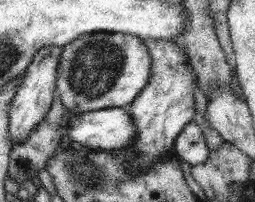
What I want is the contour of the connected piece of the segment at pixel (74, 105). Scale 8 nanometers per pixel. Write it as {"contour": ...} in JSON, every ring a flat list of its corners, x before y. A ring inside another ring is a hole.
{"contour":[[93,32,63,47,55,95,71,117,98,109,127,107,149,83,150,69,150,53,141,38,124,33]]}

